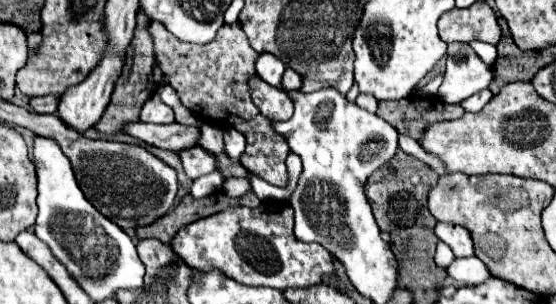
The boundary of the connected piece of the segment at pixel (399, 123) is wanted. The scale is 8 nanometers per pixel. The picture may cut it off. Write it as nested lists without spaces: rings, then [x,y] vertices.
[[[407,96],[403,100],[379,102],[376,113],[385,122],[389,122],[399,134],[417,138],[417,136],[421,136],[421,132],[427,124],[459,118],[465,114],[465,110],[459,104],[449,106],[449,104],[441,102],[441,98],[437,98],[437,96],[431,96],[431,98]]]

